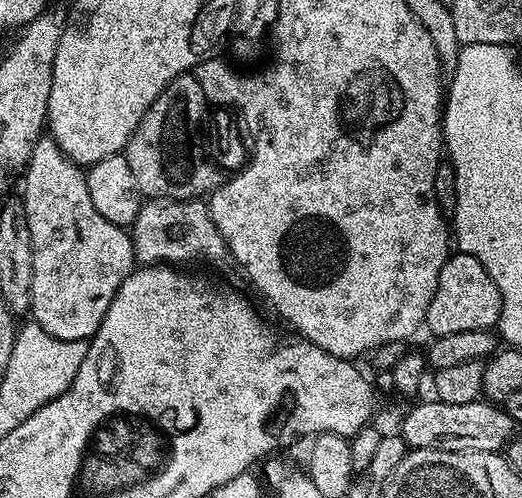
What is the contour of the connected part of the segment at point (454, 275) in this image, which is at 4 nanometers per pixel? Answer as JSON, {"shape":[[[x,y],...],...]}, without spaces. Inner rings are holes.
{"shape":[[[454,251],[444,267],[440,267],[440,279],[436,279],[436,295],[432,295],[432,303],[428,303],[424,329],[430,332],[431,338],[457,335],[460,331],[493,330],[498,324],[501,310],[500,291],[496,283],[492,283],[492,275],[484,271],[480,259],[472,259],[472,255]]]}

